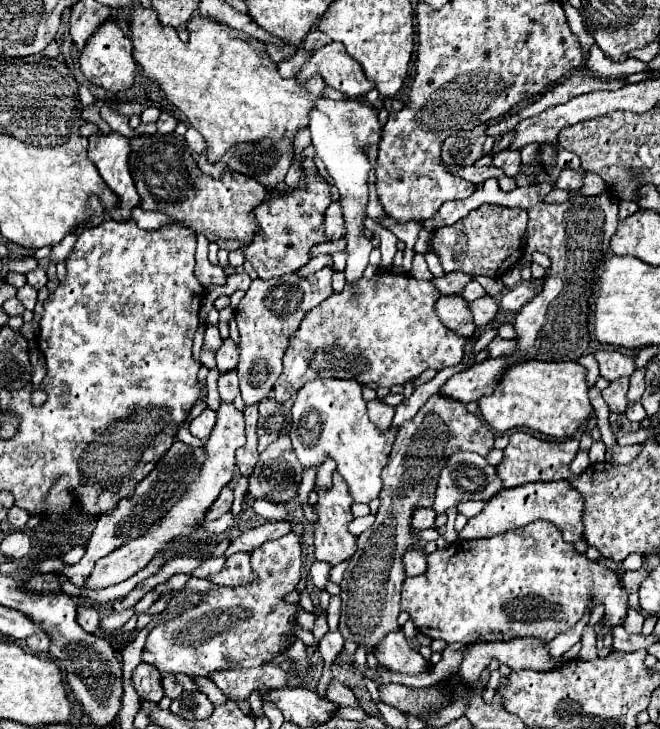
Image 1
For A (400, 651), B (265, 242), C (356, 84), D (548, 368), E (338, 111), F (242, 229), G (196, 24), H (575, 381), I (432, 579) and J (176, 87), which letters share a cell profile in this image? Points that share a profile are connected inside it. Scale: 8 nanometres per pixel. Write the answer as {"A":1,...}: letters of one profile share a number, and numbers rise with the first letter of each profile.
{"A":1,"B":2,"C":3,"D":4,"E":5,"F":6,"G":7,"H":4,"I":8,"J":7}

